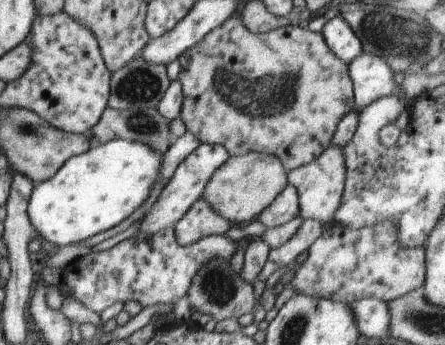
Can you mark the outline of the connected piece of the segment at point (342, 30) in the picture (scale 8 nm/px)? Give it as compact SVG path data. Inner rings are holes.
M340 16L330 20L321 34L328 49L345 64L350 65L363 54L360 40Z

